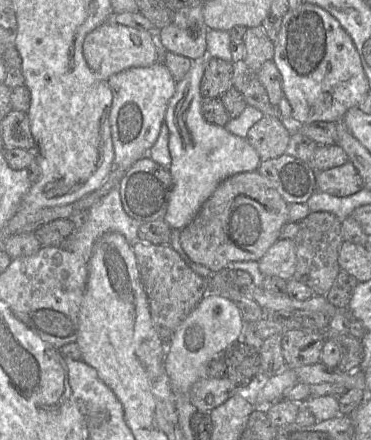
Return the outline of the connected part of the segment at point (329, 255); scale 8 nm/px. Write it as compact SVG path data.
M311 212L298 223L298 232L293 240L296 248L296 270L293 278L310 287L314 295L325 296L341 271L338 256L344 241L342 221L330 212Z

